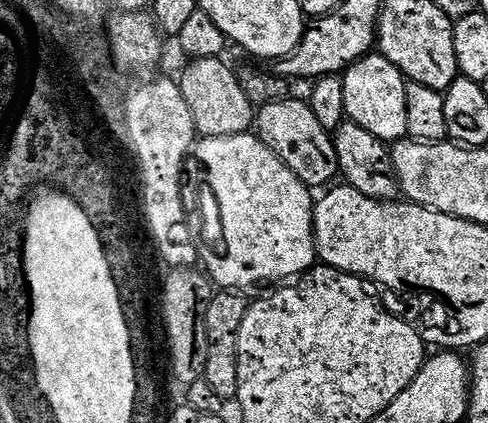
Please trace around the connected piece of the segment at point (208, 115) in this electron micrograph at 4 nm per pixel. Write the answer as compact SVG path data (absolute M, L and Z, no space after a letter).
M223 57L194 58L178 75L182 96L186 96L197 127L205 135L244 134L254 122L254 104L242 88L240 74L232 71L224 61Z

